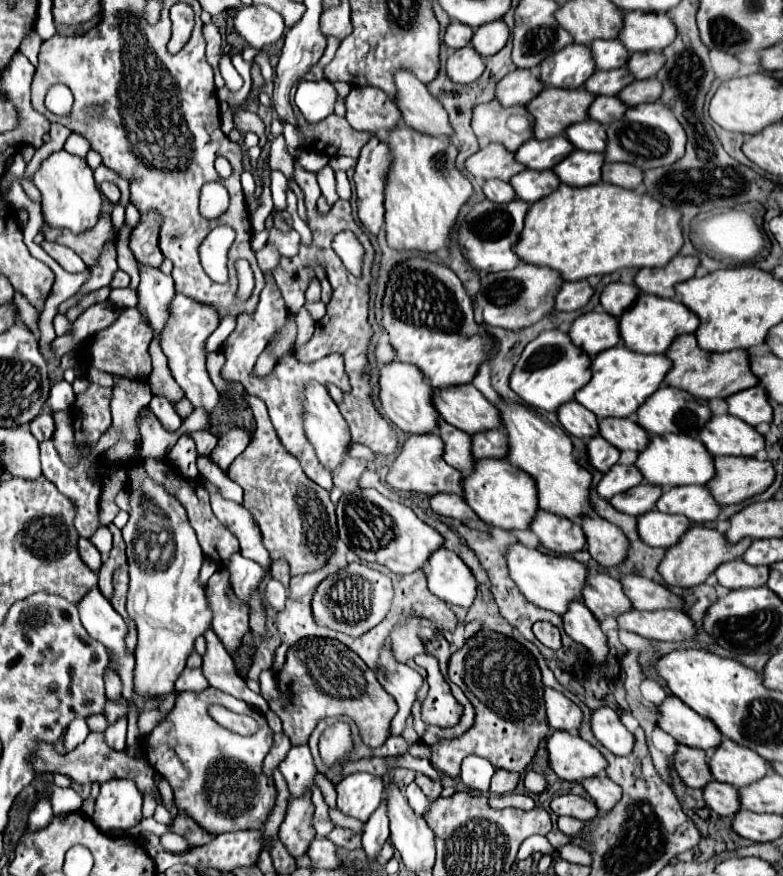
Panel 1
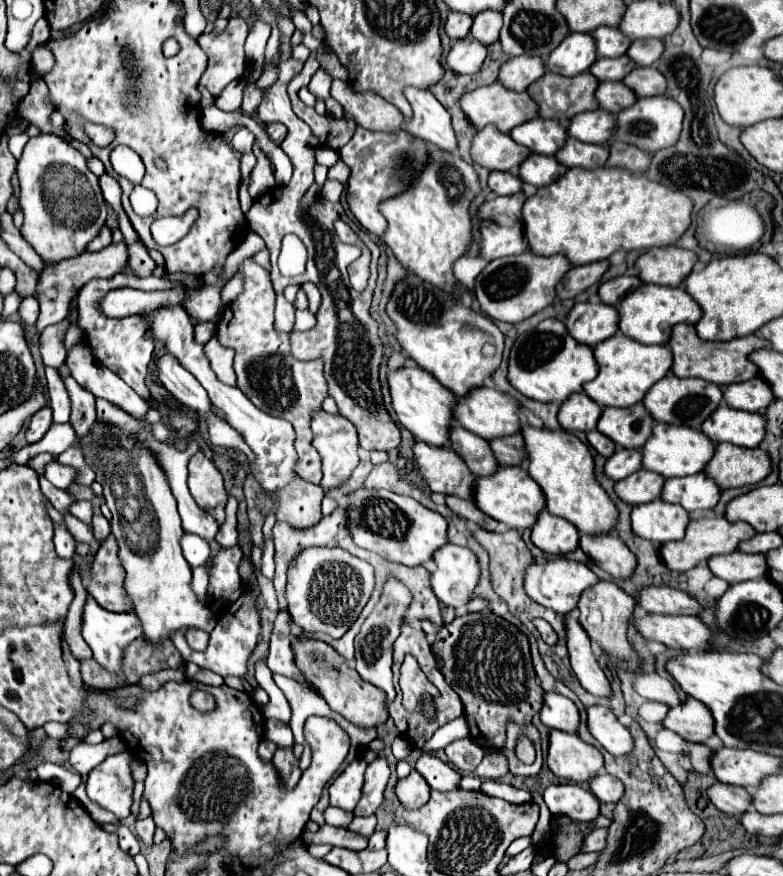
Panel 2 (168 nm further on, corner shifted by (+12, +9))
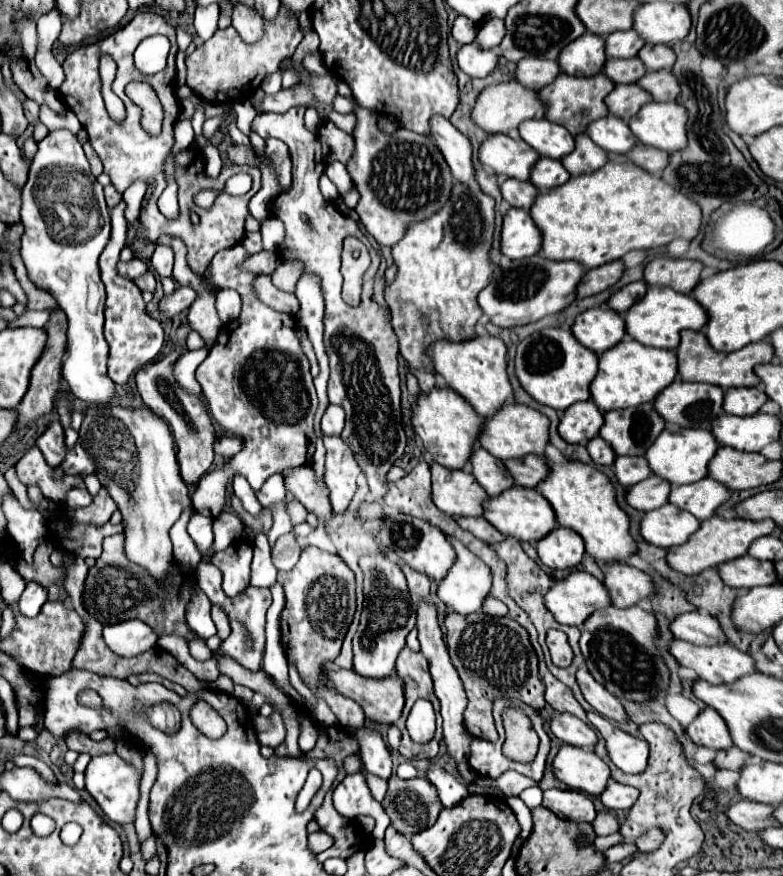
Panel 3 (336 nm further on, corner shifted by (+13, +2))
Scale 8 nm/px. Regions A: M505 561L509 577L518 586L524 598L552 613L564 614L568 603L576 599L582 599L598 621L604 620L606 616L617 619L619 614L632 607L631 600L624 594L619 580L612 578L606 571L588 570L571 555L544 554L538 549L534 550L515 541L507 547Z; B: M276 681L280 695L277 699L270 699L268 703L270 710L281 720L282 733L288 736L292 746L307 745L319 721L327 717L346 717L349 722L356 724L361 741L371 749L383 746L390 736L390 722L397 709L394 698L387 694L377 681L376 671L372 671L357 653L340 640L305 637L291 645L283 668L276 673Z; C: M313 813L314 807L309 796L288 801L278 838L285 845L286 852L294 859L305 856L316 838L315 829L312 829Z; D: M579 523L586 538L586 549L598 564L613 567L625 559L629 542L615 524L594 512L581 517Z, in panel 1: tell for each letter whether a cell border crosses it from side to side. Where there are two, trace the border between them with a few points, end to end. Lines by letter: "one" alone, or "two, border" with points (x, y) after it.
A: two, border (588, 570), (581, 589), (582, 598)
B: one
C: one
D: one

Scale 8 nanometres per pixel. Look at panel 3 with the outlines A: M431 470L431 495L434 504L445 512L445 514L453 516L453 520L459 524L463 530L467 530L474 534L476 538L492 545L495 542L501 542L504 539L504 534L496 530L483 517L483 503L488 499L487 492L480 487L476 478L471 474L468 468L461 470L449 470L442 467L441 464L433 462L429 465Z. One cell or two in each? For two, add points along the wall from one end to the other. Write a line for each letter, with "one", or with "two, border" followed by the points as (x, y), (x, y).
A: two, border (482, 516), (462, 515), (453, 517)

